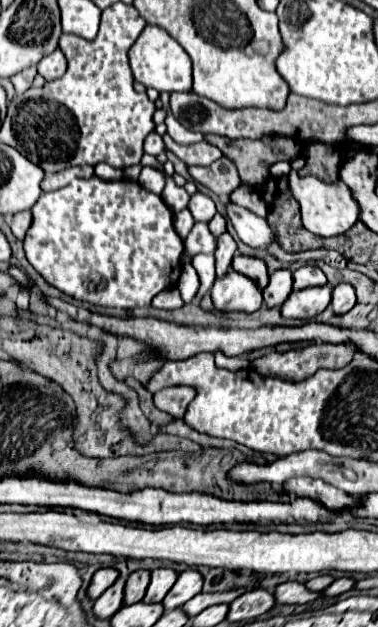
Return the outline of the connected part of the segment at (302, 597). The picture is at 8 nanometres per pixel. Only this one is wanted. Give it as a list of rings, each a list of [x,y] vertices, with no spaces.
[[[283,582],[275,588],[273,594],[279,604],[305,604],[321,596],[319,592],[309,592],[305,584],[299,584],[299,582]]]

